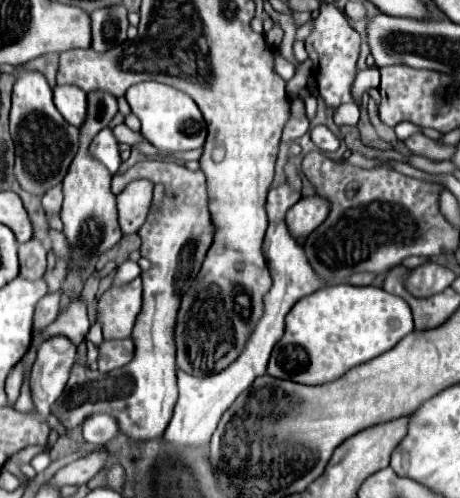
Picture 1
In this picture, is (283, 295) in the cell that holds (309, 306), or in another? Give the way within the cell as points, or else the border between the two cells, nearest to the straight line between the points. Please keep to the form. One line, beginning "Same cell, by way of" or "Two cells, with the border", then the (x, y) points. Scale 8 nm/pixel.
Two cells, with the border (272, 350), (281, 340), (285, 330), (286, 316), (293, 308), (293, 305), (303, 297), (311, 295), (317, 289), (321, 289), (321, 287), (334, 282)

